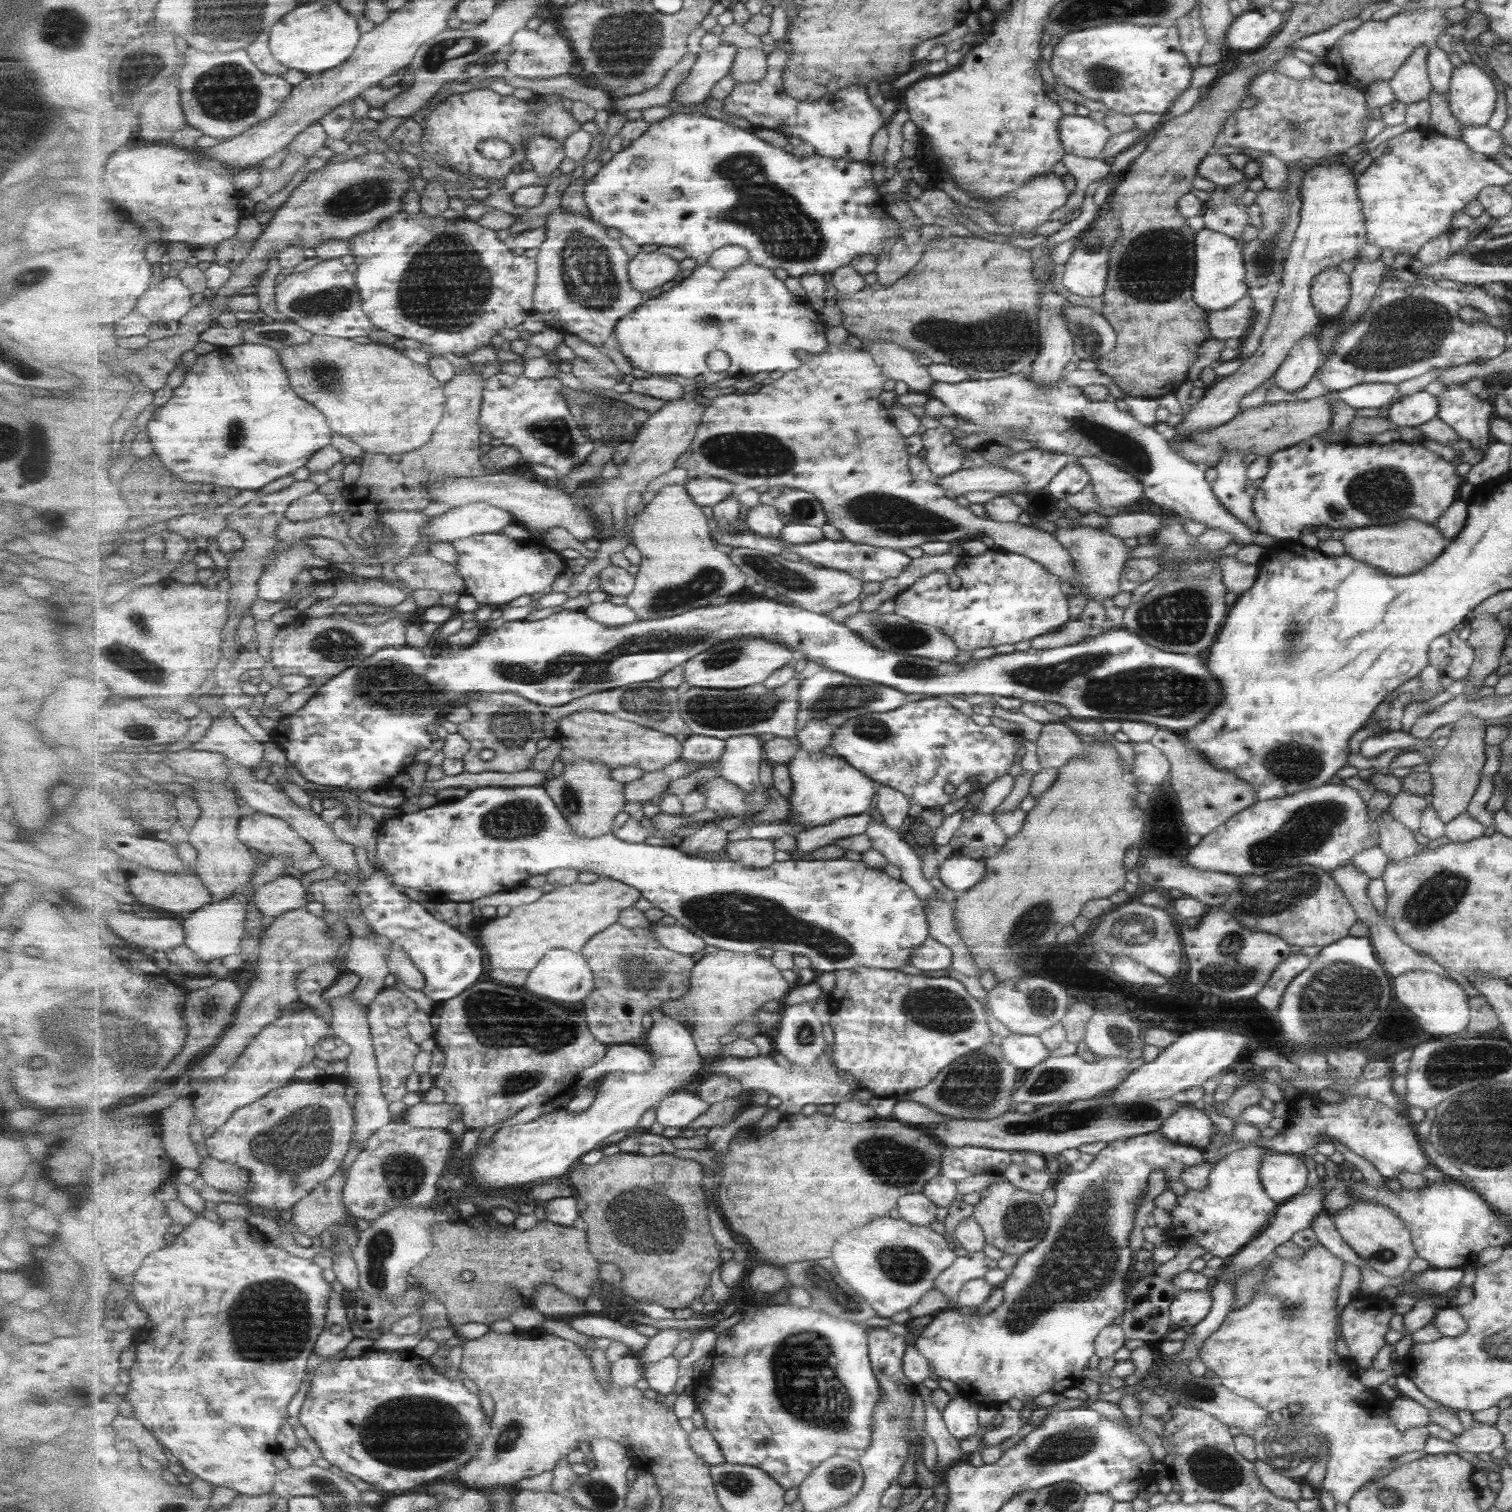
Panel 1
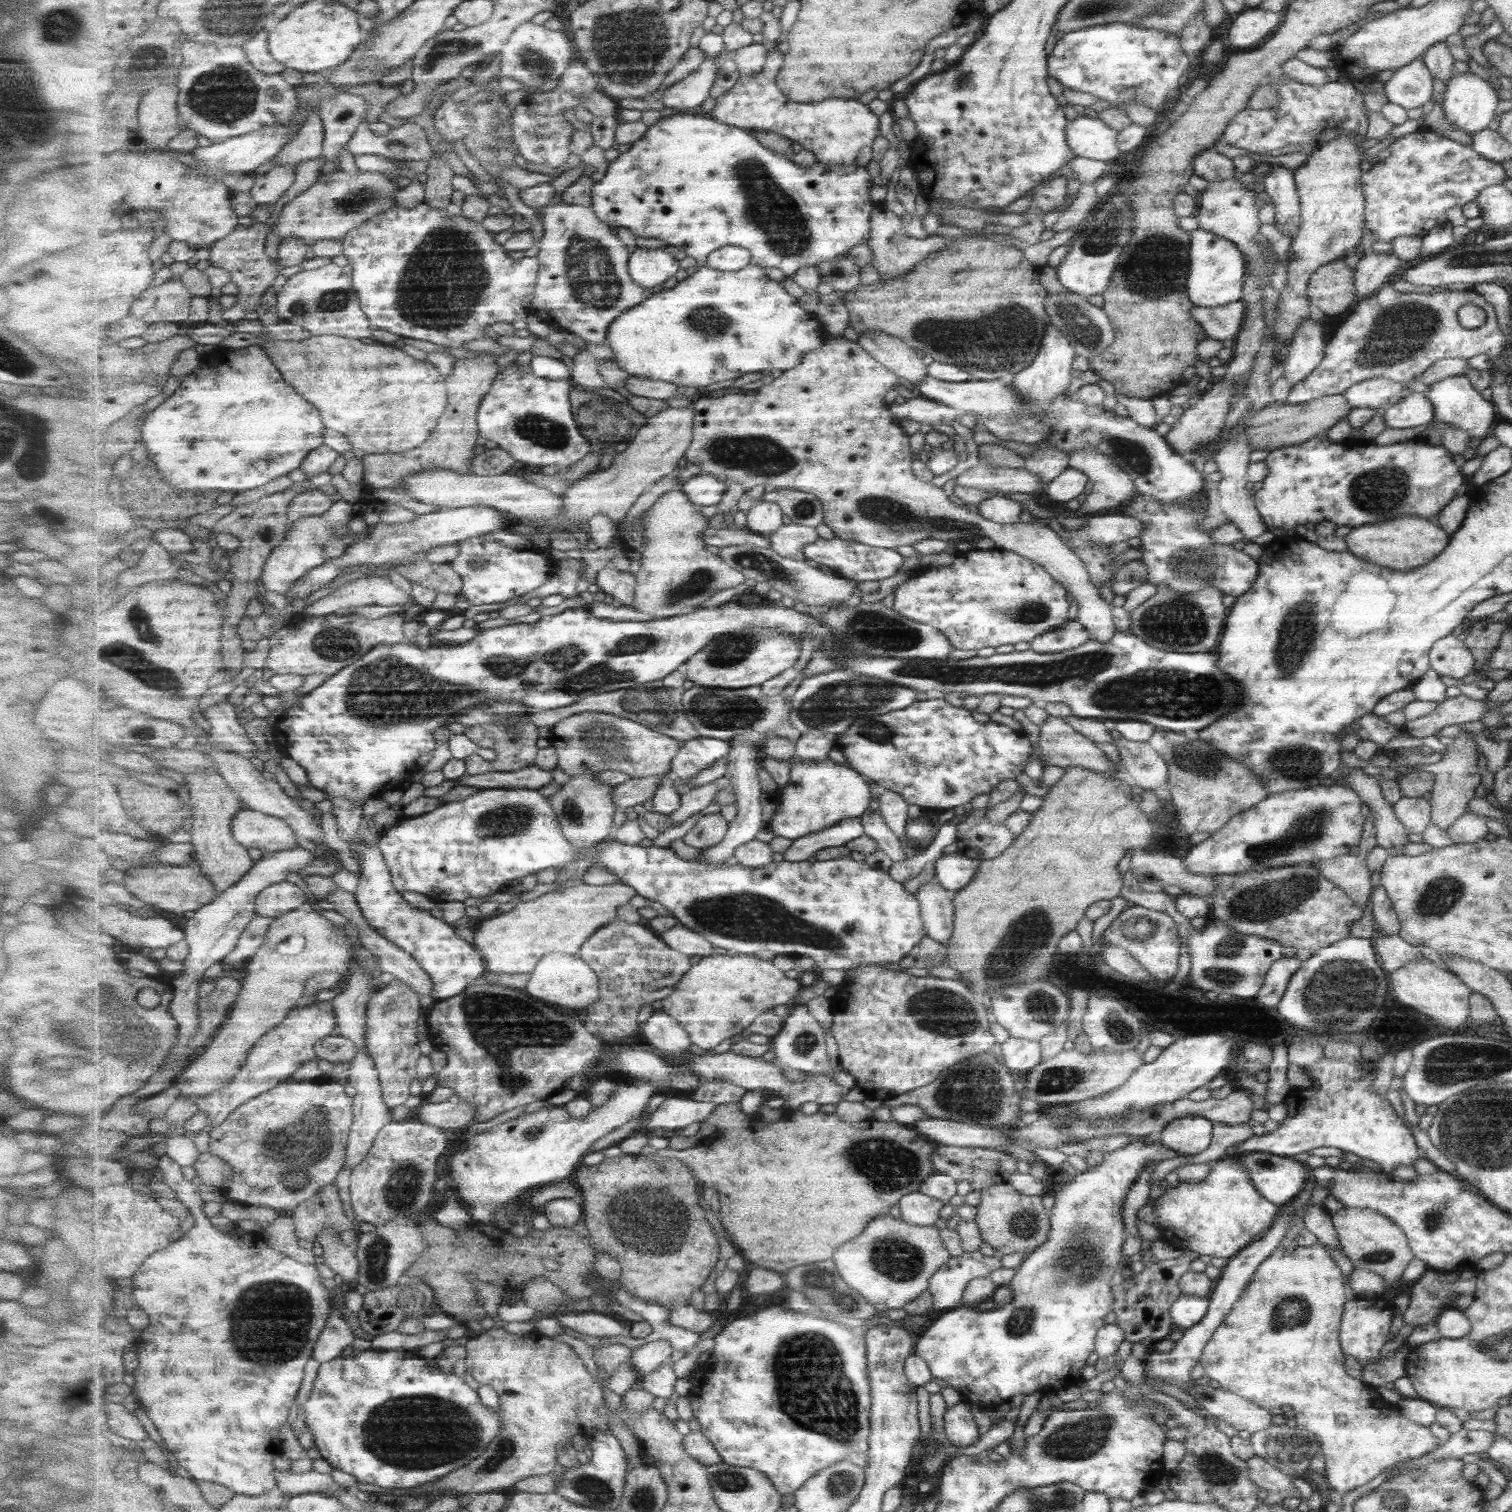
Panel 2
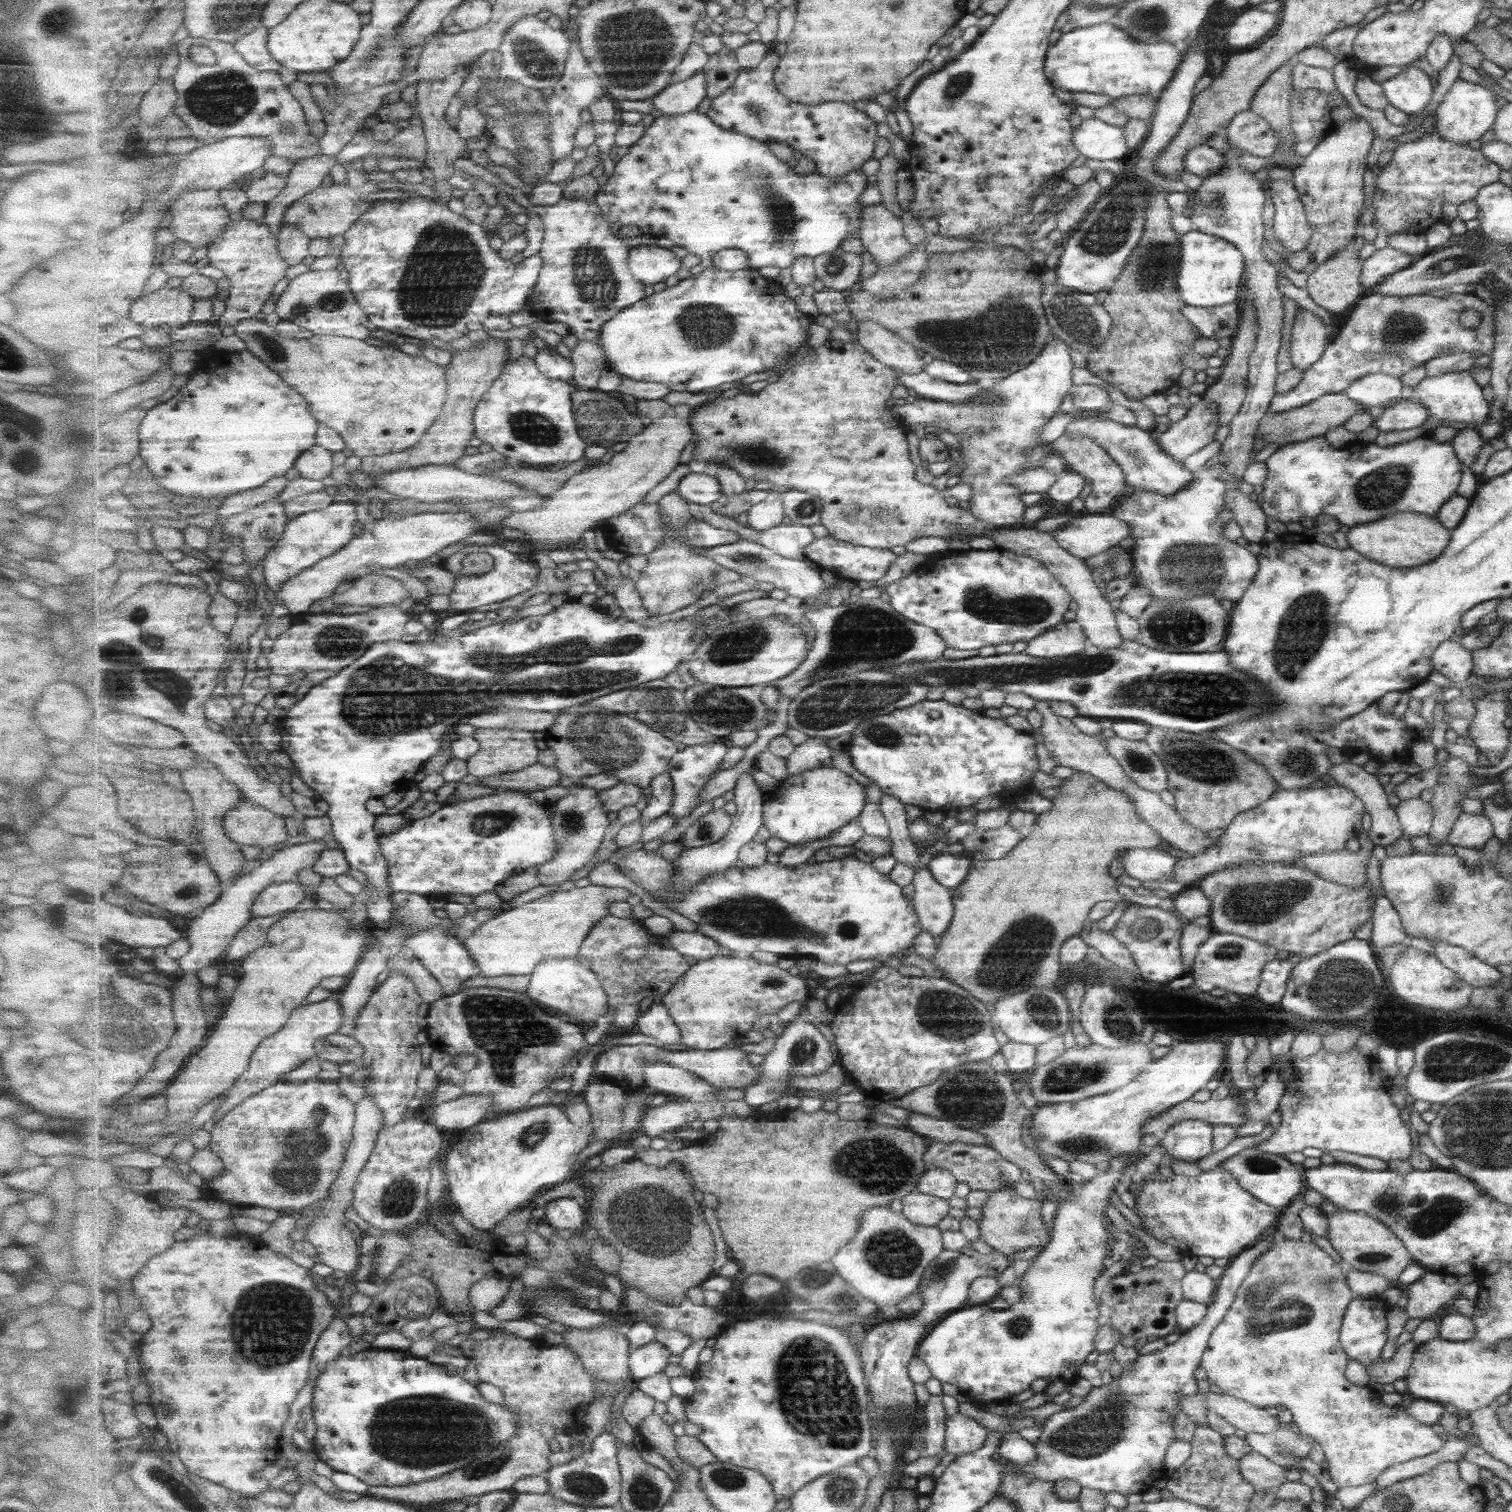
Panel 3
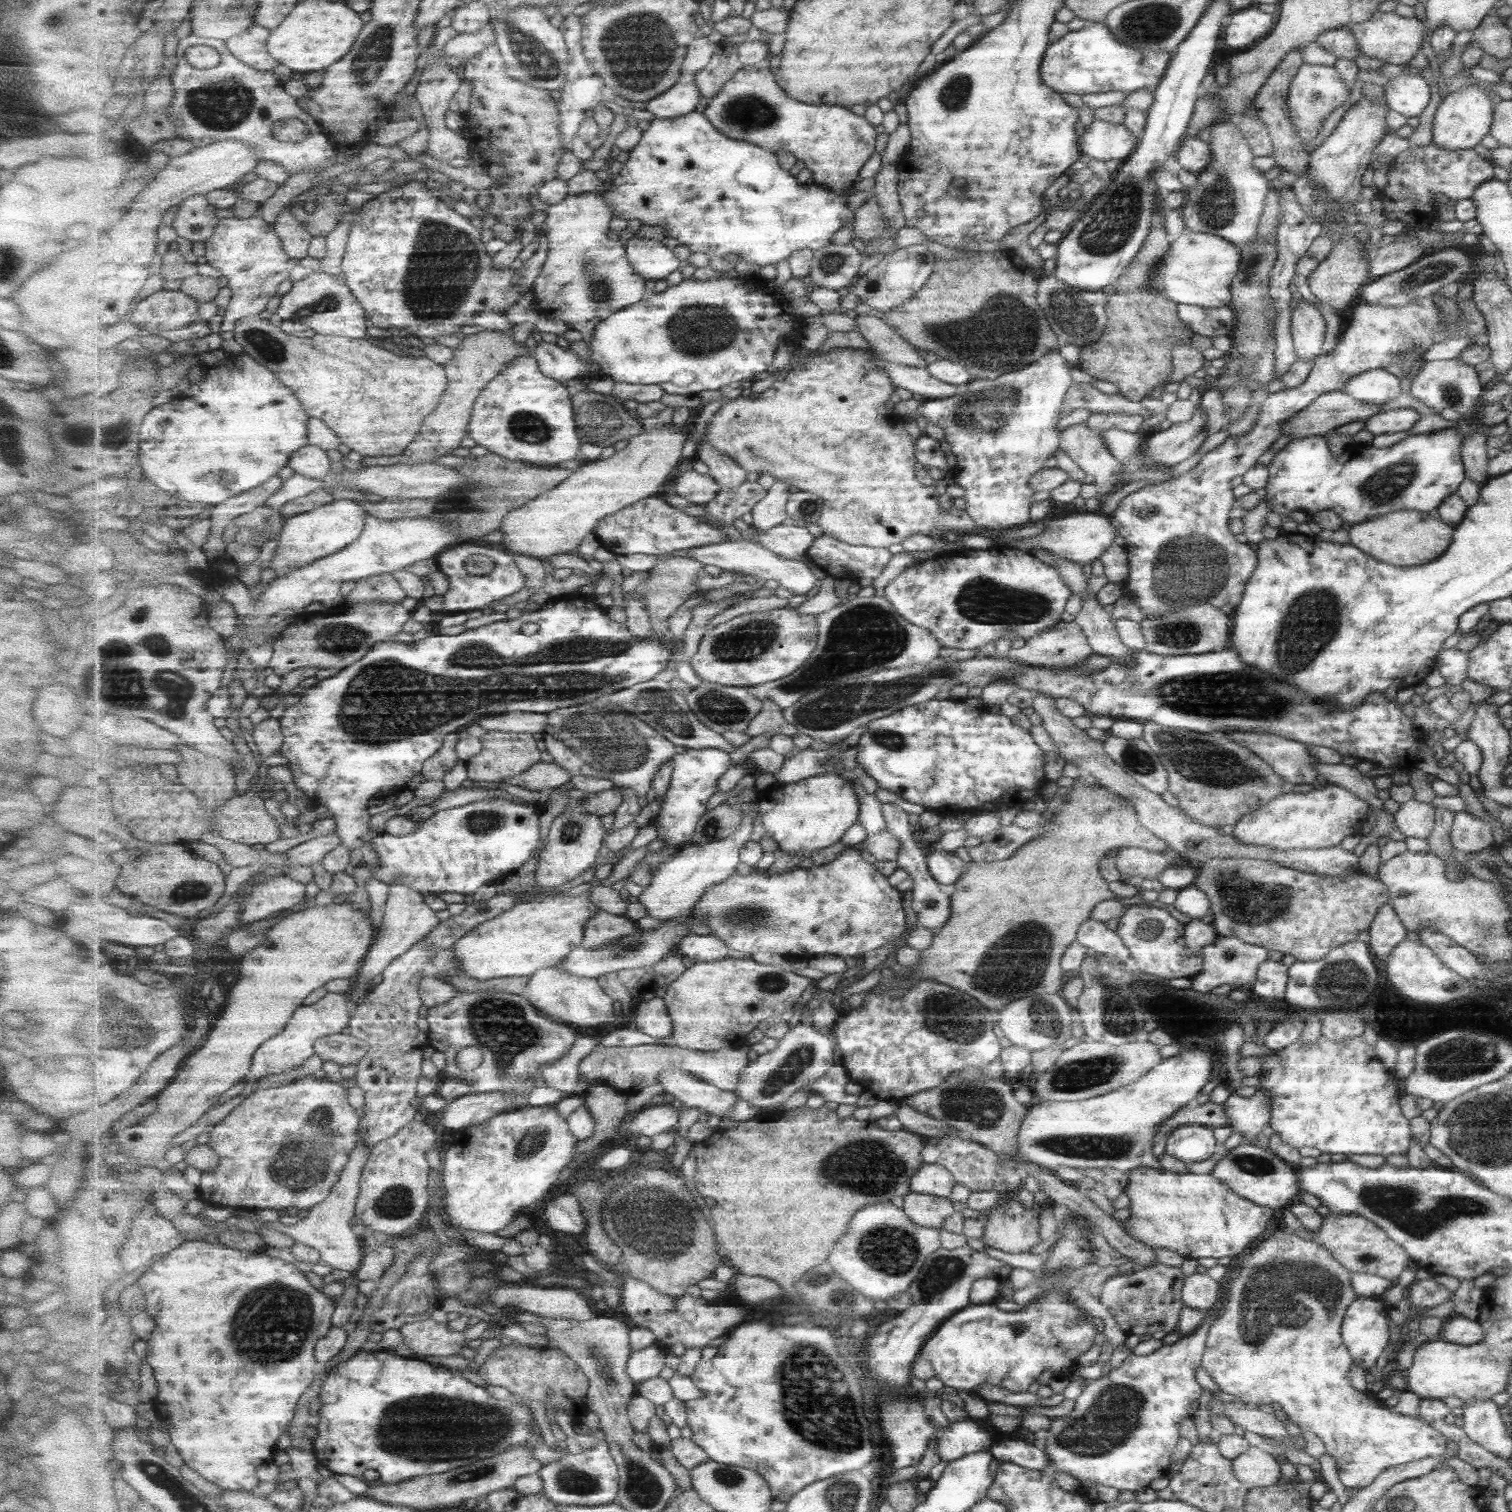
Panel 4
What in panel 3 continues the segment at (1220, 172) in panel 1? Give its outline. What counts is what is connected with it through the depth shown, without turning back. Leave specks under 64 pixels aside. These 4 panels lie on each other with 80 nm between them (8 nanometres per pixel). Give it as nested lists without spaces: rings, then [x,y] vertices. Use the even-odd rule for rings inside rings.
[[[1205,144],[1194,146],[1184,156],[1184,169],[1202,179],[1217,174],[1225,163],[1221,153]]]

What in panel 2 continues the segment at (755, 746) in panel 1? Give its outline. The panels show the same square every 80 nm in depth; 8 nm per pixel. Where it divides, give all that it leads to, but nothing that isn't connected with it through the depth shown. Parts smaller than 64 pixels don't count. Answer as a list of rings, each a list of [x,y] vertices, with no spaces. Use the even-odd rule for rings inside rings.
[[[731,742],[731,752],[728,754],[728,767],[726,770],[726,777],[730,780],[731,786],[733,786],[736,792],[736,805],[738,806],[738,814],[735,820],[730,822],[728,834],[717,845],[707,849],[701,849],[701,855],[695,859],[698,863],[706,865],[723,864],[725,860],[729,860],[731,856],[734,856],[736,848],[739,848],[742,844],[751,842],[759,830],[767,826],[767,823],[763,821],[763,806],[761,806],[761,796],[763,796],[763,790],[761,790],[761,782],[759,782],[759,770],[761,770],[762,760],[761,752],[755,749],[753,743],[739,743]]]

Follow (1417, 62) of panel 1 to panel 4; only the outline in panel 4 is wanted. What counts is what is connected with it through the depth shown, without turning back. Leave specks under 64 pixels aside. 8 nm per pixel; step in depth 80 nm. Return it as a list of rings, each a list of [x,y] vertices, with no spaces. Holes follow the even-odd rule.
[[[1415,70],[1401,72],[1383,87],[1386,107],[1406,119],[1419,116],[1429,100],[1429,85]]]

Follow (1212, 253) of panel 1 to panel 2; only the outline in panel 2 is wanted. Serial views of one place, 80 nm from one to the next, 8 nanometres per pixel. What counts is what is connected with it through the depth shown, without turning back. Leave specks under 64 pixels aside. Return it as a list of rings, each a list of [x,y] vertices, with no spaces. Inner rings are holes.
[[[1196,229],[1189,233],[1185,294],[1194,306],[1213,308],[1240,300],[1242,282],[1247,274],[1243,255],[1229,242],[1211,232]]]

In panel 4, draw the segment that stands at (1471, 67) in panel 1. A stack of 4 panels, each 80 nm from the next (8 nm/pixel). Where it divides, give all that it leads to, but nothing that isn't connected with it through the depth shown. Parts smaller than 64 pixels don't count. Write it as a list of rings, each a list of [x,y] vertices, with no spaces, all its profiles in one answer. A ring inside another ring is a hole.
[[[1477,85],[1462,86],[1441,99],[1434,112],[1432,143],[1450,151],[1472,149],[1491,126],[1494,104],[1489,95]]]

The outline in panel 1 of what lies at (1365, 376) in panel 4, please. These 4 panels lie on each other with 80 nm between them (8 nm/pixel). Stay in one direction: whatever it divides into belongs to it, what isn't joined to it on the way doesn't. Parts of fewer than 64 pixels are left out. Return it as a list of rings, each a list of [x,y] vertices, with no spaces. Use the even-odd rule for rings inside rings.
[[[1382,382],[1355,384],[1340,390],[1335,396],[1354,410],[1359,408],[1386,409],[1392,402],[1401,398],[1395,384],[1383,384]]]

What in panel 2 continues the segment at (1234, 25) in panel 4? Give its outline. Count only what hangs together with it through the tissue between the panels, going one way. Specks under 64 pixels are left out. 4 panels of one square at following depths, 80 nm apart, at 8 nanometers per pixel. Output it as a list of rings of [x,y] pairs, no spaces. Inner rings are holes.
[[[1259,6],[1251,7],[1230,21],[1227,42],[1235,48],[1255,49],[1273,34],[1280,24],[1281,15]]]

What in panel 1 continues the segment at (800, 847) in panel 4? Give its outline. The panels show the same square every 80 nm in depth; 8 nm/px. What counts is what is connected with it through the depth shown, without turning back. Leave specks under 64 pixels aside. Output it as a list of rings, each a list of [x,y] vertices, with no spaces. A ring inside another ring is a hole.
[[[798,750],[788,764],[792,776],[793,792],[789,796],[791,820],[803,824],[804,830],[823,826],[846,816],[859,816],[868,812],[875,794],[876,780],[855,768],[839,755]]]

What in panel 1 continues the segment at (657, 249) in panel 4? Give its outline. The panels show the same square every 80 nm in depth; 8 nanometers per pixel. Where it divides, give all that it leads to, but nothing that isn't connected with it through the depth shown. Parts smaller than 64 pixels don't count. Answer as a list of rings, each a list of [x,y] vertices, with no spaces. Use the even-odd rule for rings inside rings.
[[[654,251],[649,254],[639,252],[633,257],[629,264],[628,274],[632,285],[637,290],[647,292],[671,282],[681,272],[681,266],[677,260]]]

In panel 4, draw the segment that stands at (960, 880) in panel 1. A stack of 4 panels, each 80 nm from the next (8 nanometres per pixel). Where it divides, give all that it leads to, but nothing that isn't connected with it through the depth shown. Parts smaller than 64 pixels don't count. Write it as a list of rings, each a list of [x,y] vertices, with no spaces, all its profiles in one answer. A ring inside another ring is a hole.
[[[937,848],[930,852],[928,857],[928,867],[932,875],[941,884],[955,885],[963,876],[968,867],[966,860],[961,860],[954,853],[947,853]]]

